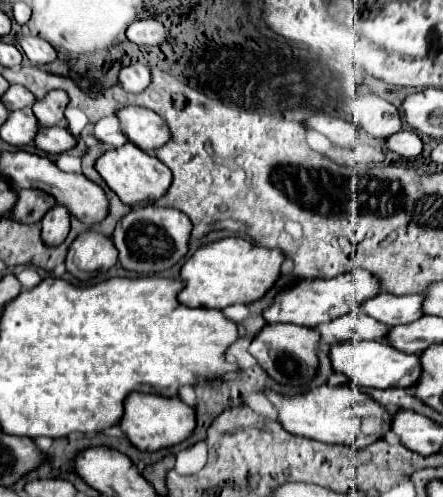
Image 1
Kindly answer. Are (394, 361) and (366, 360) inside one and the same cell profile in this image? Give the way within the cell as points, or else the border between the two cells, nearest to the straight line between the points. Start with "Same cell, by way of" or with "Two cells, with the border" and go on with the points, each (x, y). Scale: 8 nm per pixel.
Same cell, by way of (381, 361)

